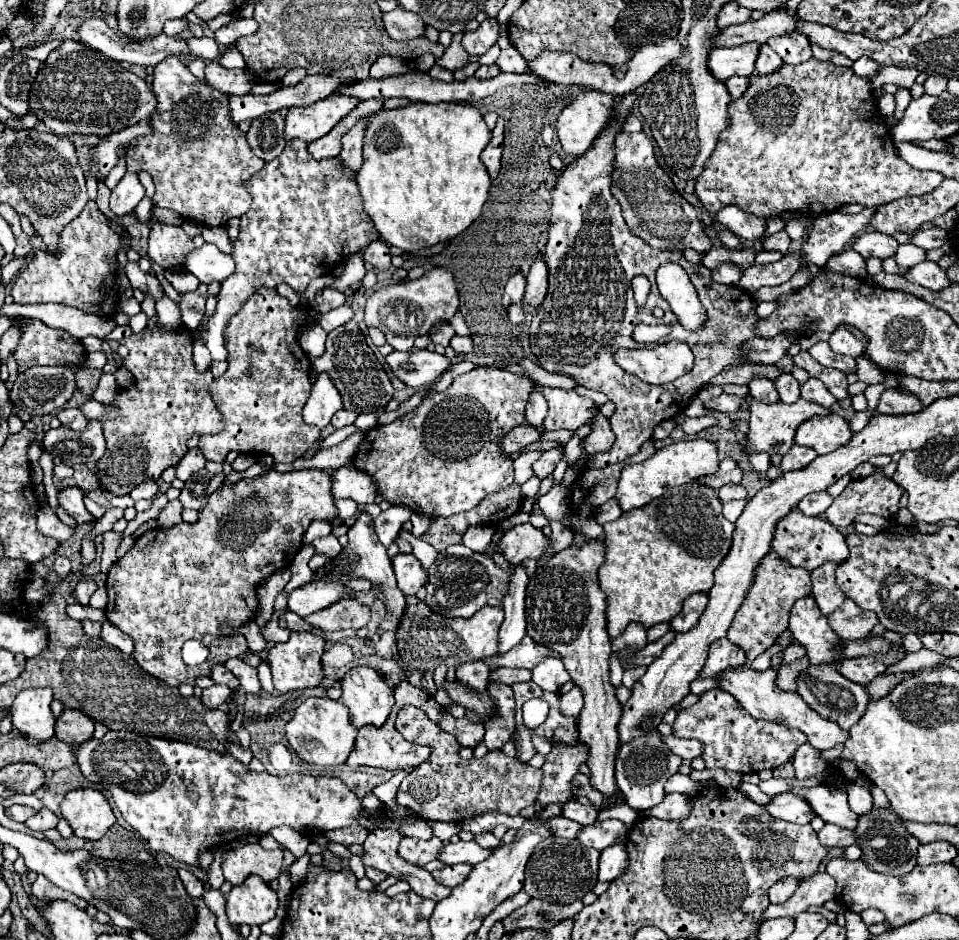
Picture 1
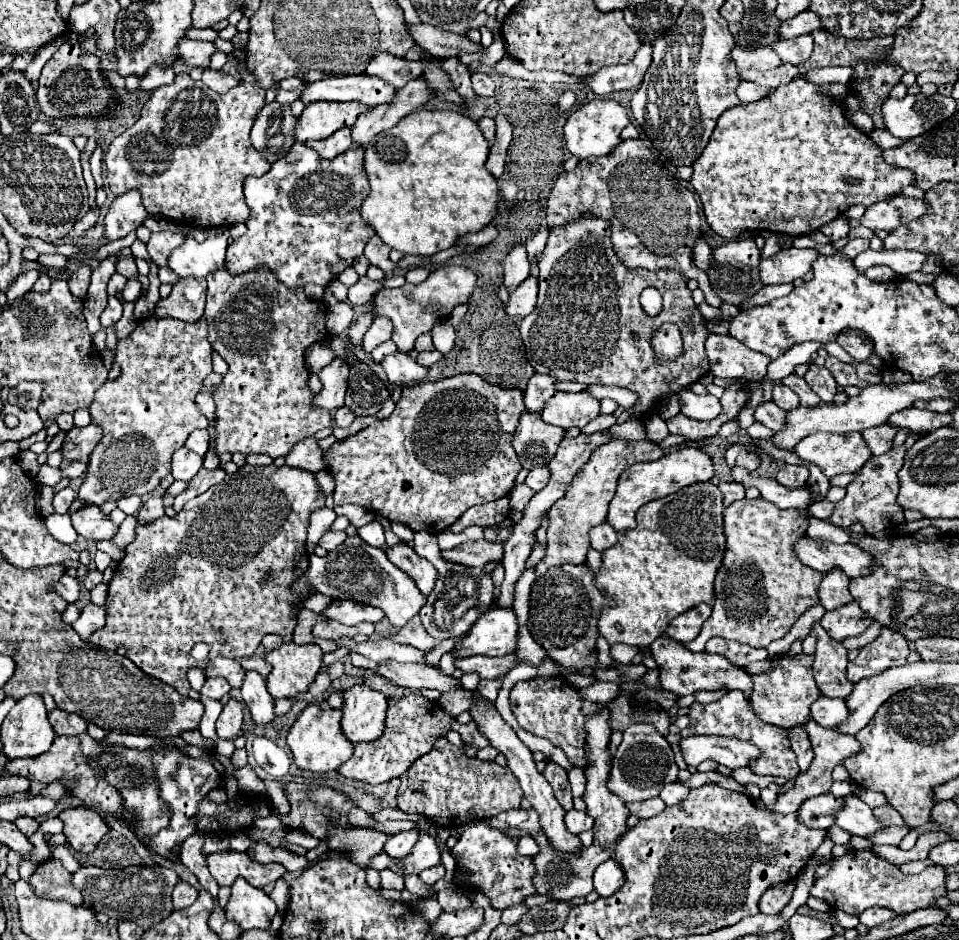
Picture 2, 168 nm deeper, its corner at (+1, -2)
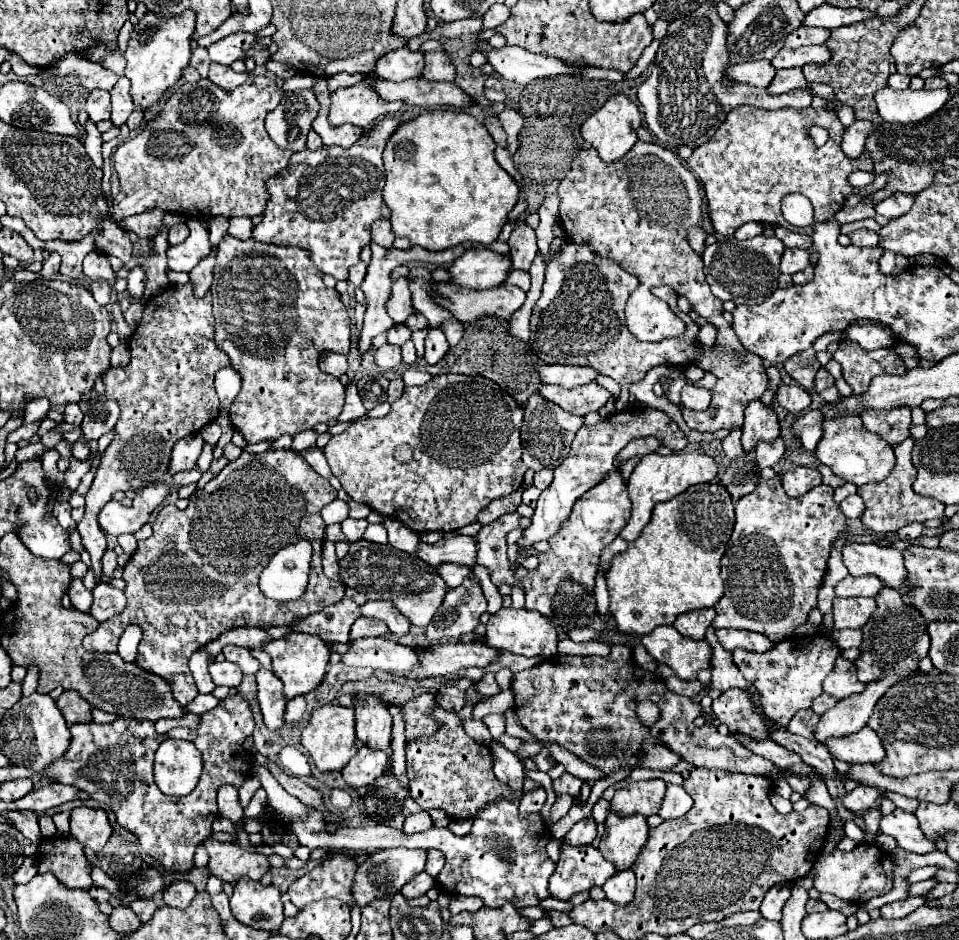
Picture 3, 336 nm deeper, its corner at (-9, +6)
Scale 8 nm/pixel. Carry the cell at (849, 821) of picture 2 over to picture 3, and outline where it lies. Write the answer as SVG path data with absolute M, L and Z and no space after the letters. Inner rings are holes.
M895 809L889 815L881 815L881 829L885 835L891 835L897 839L899 847L913 853L929 853L935 851L935 843L927 841L923 831L919 829L919 823L915 821L913 813Z

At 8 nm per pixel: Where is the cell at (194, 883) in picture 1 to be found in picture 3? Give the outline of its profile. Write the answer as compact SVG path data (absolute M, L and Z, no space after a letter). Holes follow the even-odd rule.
M175 881L171 883L165 893L163 893L163 901L169 907L177 907L177 909L187 909L191 905L191 901L195 899L197 889L193 883L189 881Z

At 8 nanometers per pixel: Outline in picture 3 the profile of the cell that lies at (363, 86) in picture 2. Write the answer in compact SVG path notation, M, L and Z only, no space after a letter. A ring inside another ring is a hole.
M367 73L365 83L383 99L383 101L403 101L407 107L467 107L473 99L461 91L455 83L431 83L421 77L411 81L387 81L375 73Z

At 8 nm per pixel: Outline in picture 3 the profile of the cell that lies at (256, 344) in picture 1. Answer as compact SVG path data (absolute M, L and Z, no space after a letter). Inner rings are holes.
M225 235L217 245L217 263L213 271L213 317L215 343L231 359L231 365L241 373L241 393L231 403L231 423L243 433L247 443L275 441L281 435L299 435L313 429L317 423L337 419L345 403L345 387L339 379L319 369L319 355L323 351L349 351L351 319L343 307L337 289L329 289L321 281L319 269L311 265L309 253L295 247L263 245L255 239L235 239Z

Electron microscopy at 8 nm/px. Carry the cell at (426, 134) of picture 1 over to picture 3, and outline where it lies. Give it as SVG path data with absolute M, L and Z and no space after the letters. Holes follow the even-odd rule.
M427 111L401 123L387 139L385 151L385 189L383 201L391 209L391 231L395 237L407 237L413 245L429 251L443 251L465 241L489 245L501 233L507 213L519 199L515 179L495 161L495 141L473 115L465 111Z

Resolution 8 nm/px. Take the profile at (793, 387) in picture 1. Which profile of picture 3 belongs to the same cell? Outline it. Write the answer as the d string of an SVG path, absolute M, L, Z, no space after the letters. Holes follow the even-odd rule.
M781 385L777 389L777 401L783 409L787 409L789 413L801 413L805 409L809 409L811 405L811 395L799 387L799 385Z

